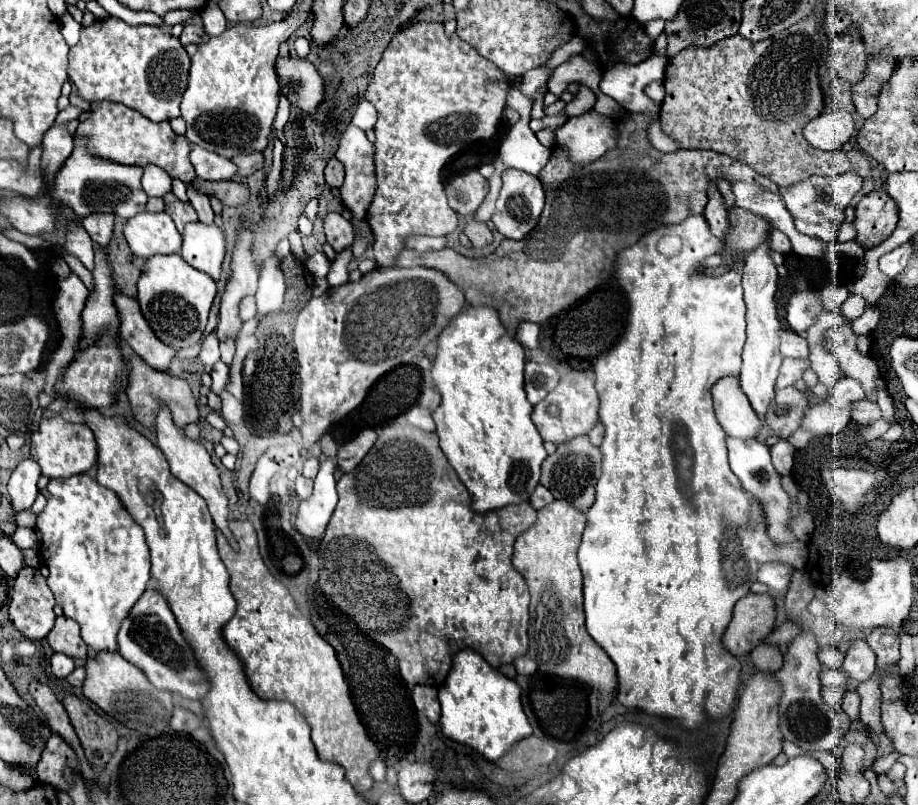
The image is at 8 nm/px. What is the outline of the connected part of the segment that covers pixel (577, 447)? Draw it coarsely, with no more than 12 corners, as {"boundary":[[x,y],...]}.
{"boundary":[[587,435],[557,445],[529,501],[555,499],[587,511],[601,451]]}

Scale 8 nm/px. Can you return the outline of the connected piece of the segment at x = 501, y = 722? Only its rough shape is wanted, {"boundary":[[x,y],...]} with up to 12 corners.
{"boundary":[[473,649],[439,687],[441,731],[499,763],[533,735],[513,679]]}

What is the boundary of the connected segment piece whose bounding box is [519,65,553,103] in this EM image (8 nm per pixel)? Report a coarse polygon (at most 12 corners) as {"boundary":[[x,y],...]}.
{"boundary":[[545,65],[521,77],[519,91],[529,97],[549,85],[553,69]]}

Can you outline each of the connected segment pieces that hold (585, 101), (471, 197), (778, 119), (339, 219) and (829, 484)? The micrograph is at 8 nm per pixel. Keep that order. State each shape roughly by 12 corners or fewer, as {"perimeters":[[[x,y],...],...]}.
{"perimeters":[[[579,85],[575,99],[569,103],[569,117],[593,109],[597,95]],[[479,171],[457,175],[447,185],[449,207],[473,215],[487,195]],[[813,13],[669,59],[659,121],[683,149],[779,187],[851,169],[805,125],[825,105]],[[327,213],[325,237],[337,253],[353,243],[353,225]],[[827,469],[828,491],[847,509],[857,509],[875,475],[857,469]]]}

